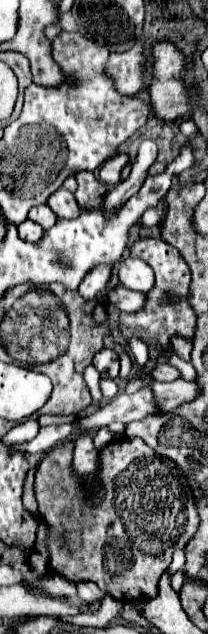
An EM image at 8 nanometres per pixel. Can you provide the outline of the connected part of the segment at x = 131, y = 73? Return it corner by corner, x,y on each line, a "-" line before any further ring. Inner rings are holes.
138,41
130,51
110,53
104,71
112,77
114,87
120,95
134,95
142,89
142,43

